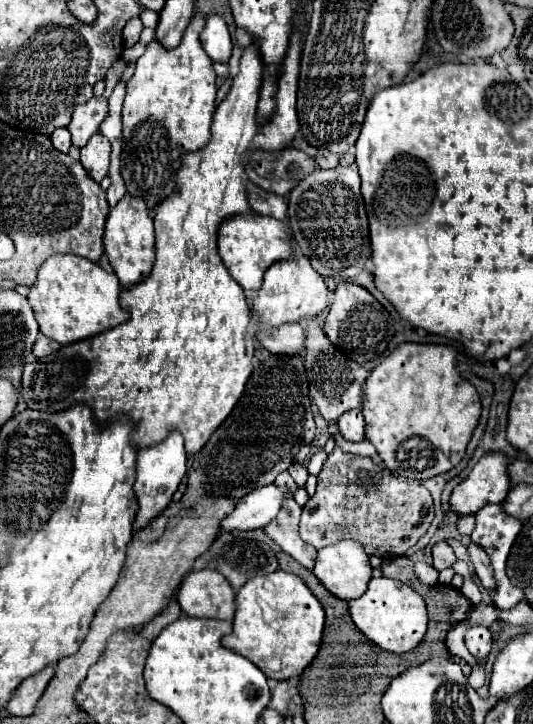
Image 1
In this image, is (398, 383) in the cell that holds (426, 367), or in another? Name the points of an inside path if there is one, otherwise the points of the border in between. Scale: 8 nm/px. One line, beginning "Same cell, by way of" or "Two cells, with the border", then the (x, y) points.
Same cell, by way of (415, 383)

